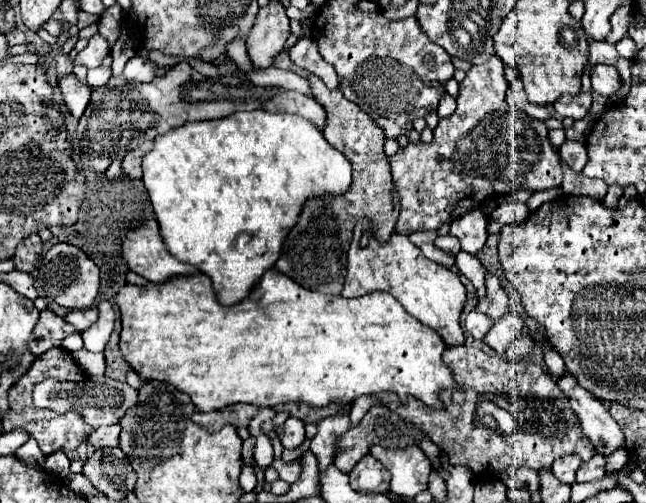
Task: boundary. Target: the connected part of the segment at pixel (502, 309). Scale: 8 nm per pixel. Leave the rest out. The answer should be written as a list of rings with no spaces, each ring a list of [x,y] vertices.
[[[485,274],[485,284],[487,284],[487,296],[477,304],[477,310],[491,316],[493,320],[501,320],[509,308],[507,294],[501,288],[499,280],[491,274]]]

